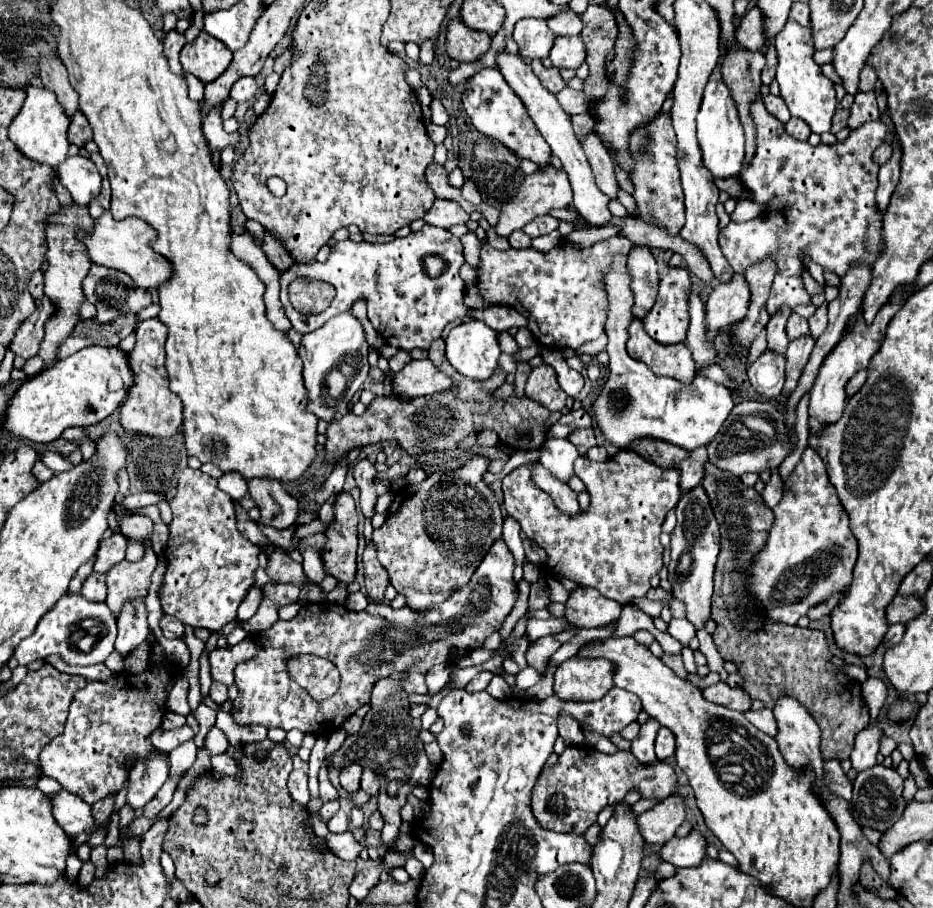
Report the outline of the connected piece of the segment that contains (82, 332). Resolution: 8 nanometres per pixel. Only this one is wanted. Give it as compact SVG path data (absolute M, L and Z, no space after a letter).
M122 315L112 323L96 323L96 321L82 321L72 329L72 335L58 347L58 359L74 355L76 351L102 345L102 347L116 347L124 337L134 333L138 327L136 315Z

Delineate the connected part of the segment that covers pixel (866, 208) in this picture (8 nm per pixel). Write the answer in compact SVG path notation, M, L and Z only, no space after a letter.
M758 97L756 103L752 103L752 117L756 123L758 139L756 139L756 155L750 163L750 167L744 169L742 181L744 185L754 193L754 201L766 205L766 211L758 215L752 221L746 223L728 223L718 237L718 245L732 265L736 273L744 273L748 265L762 261L764 257L772 257L778 265L778 273L774 277L772 293L768 299L768 315L774 315L780 305L788 305L794 309L796 305L808 305L810 295L804 289L800 273L804 271L804 265L798 257L800 251L806 251L814 263L824 267L824 271L832 271L838 277L842 277L850 263L866 263L874 265L882 241L880 241L880 225L882 225L882 213L876 209L876 187L878 187L878 169L880 165L874 163L872 153L874 149L884 141L886 137L886 125L878 121L870 121L862 125L858 131L852 131L850 137L842 143L812 147L808 141L792 139L780 121L776 121L762 105L762 97Z

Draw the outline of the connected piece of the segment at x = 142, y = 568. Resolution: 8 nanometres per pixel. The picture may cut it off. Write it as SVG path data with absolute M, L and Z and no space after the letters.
M146 547L142 561L138 563L120 561L106 573L106 583L108 583L106 601L108 601L108 607L114 611L114 615L120 613L120 607L124 601L146 597L154 567L156 567L156 555L152 547Z

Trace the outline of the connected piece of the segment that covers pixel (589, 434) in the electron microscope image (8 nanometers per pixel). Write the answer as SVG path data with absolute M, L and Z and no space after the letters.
M592 427L590 429L576 429L568 439L572 441L572 445L576 445L580 455L586 455L586 451L596 445L596 435L594 435Z

